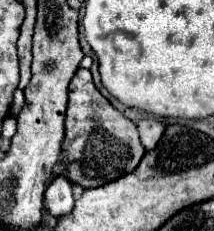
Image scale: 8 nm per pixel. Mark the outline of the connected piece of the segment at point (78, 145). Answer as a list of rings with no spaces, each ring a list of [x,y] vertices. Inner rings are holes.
[[[78,69],[68,93],[68,113],[66,113],[66,137],[62,145],[62,163],[66,167],[66,177],[84,189],[100,187],[116,181],[140,163],[144,155],[144,145],[138,137],[136,125],[126,119],[94,85],[88,69]]]

